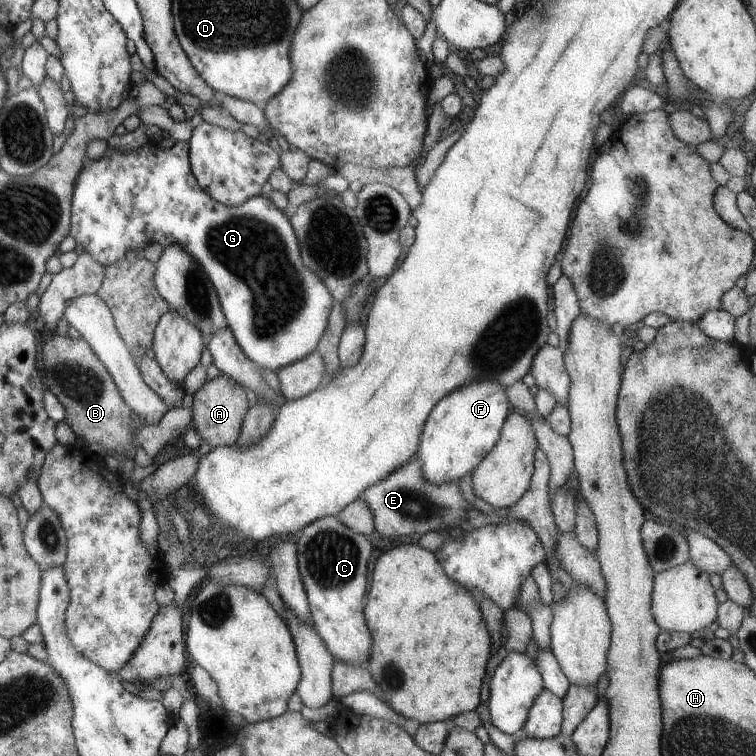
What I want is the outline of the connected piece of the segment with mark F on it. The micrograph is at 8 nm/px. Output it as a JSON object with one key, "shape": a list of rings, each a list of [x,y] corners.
{"shape":[[[478,381],[450,392],[434,406],[428,422],[423,426],[417,454],[421,462],[423,480],[435,485],[458,481],[472,472],[494,448],[501,437],[501,428],[510,412],[510,401],[498,381]]]}

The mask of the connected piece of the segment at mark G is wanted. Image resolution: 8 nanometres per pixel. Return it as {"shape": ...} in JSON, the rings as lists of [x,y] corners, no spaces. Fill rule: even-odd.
{"shape":[[[150,138],[138,150],[129,150],[128,152],[120,152],[112,147],[106,147],[104,154],[92,160],[89,164],[85,164],[76,180],[74,181],[74,190],[72,193],[71,202],[71,227],[69,235],[74,240],[81,244],[84,251],[90,253],[94,260],[100,262],[101,265],[108,265],[121,261],[126,256],[128,250],[134,252],[138,248],[146,248],[146,246],[156,242],[160,243],[165,249],[168,245],[180,245],[189,255],[194,257],[196,262],[199,262],[203,269],[208,273],[212,284],[214,284],[219,296],[219,302],[223,310],[223,314],[227,318],[228,328],[232,331],[236,342],[240,345],[243,353],[250,358],[252,362],[260,368],[270,368],[272,371],[277,371],[290,363],[303,359],[317,348],[319,340],[322,338],[326,330],[329,316],[332,307],[335,305],[331,290],[314,274],[313,270],[307,269],[303,263],[300,252],[299,242],[290,224],[290,214],[278,209],[270,197],[260,193],[259,195],[247,198],[244,202],[236,206],[223,205],[221,202],[215,201],[199,184],[196,177],[192,174],[191,164],[189,161],[188,143],[184,141],[176,141],[174,146],[168,149],[163,149],[158,146],[158,140]]]}

